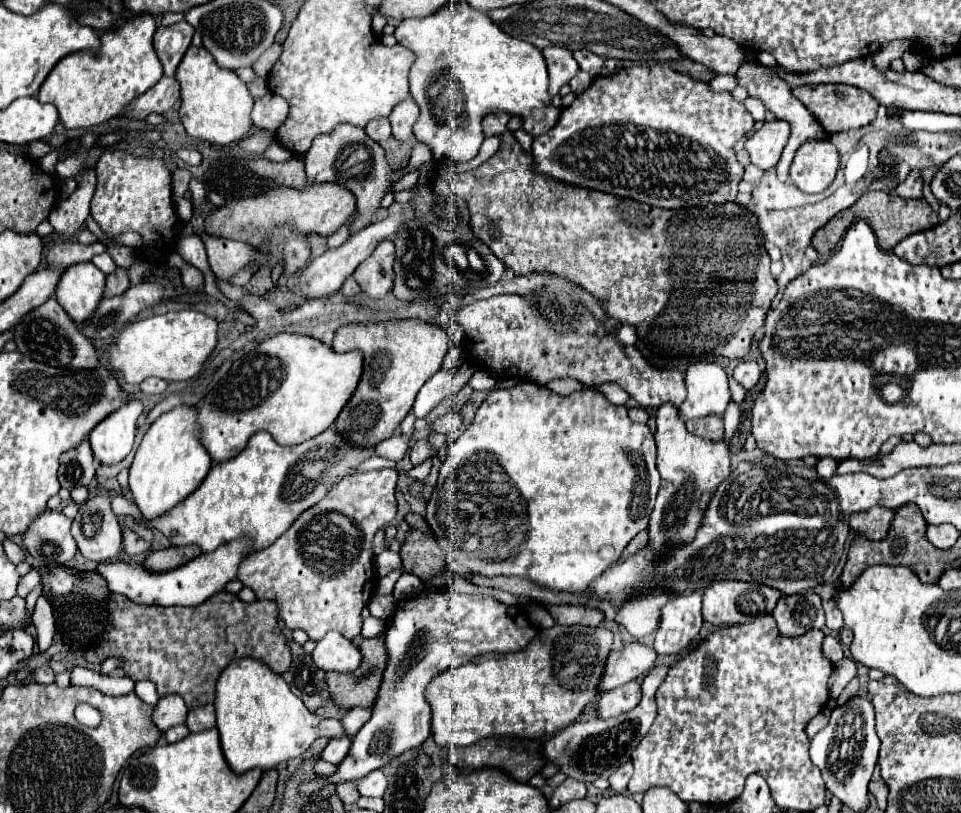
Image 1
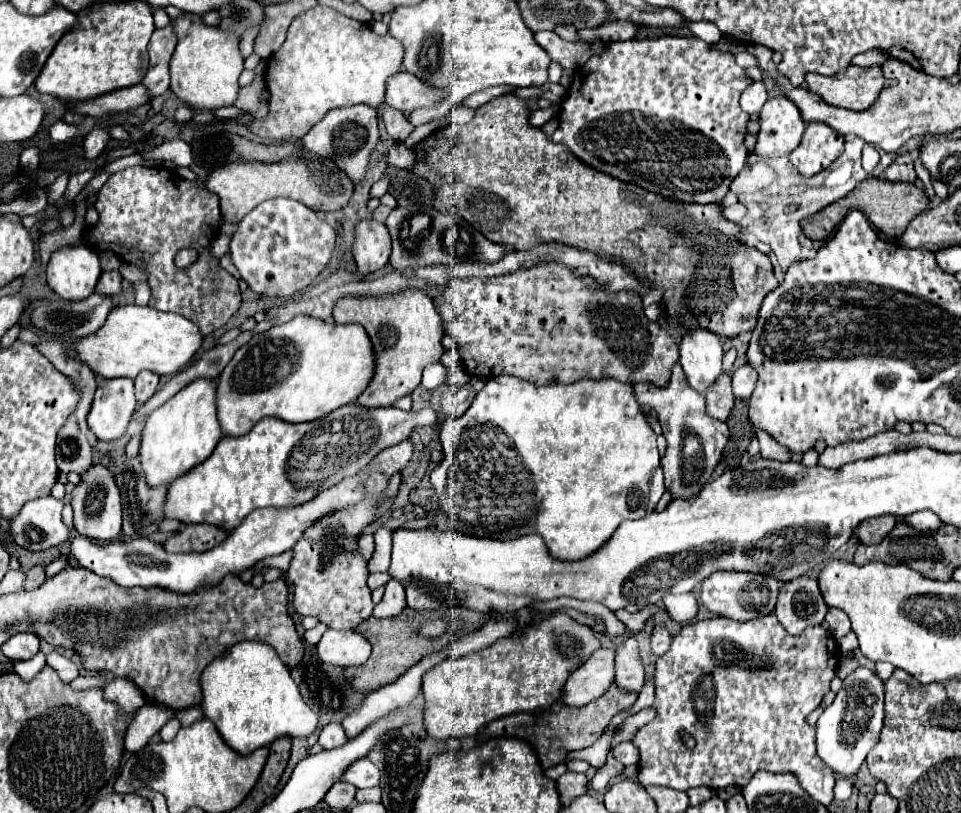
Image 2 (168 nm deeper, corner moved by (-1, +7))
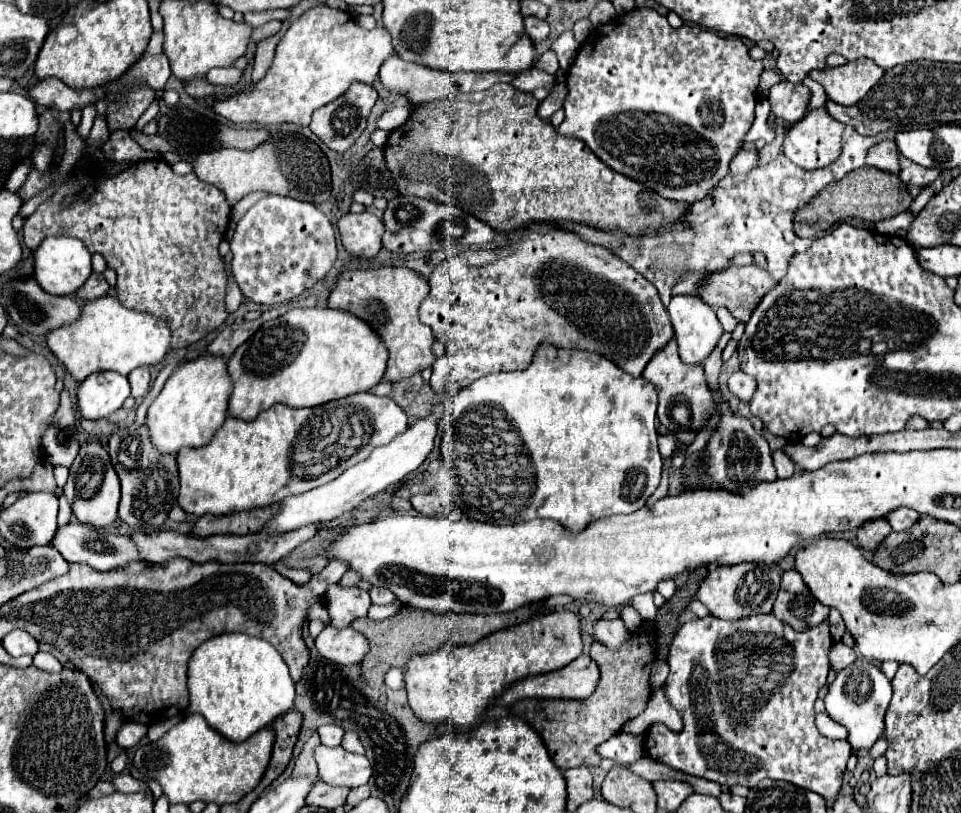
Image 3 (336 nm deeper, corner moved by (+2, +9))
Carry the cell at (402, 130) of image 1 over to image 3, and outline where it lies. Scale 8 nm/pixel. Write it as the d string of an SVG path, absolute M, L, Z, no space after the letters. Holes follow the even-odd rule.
M392 55L380 69L380 81L388 91L404 95L412 105L430 105L456 93L450 73L426 69Z

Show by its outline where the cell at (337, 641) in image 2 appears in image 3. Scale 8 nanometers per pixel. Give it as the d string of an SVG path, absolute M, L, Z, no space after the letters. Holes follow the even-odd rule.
M326 625L324 631L316 637L316 649L322 657L338 665L354 665L360 663L368 653L368 641L352 627L336 629Z

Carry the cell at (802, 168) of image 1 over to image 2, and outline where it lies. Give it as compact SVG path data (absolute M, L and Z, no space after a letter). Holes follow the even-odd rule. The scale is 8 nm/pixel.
M809 123L801 143L789 153L789 161L803 177L827 169L843 153L843 135L825 123Z

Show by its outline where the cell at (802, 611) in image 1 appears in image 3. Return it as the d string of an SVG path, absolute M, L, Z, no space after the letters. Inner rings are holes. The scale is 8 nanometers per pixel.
M784 571L782 583L778 591L778 599L774 603L772 613L786 625L796 631L810 629L812 625L820 625L828 617L828 607L824 607L812 593L806 589L798 571Z

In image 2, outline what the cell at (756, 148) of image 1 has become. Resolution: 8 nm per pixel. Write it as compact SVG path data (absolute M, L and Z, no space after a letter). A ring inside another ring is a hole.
M785 95L767 99L767 103L761 109L759 123L761 131L757 137L755 153L767 159L789 155L793 147L797 147L797 141L801 139L807 127L801 119L797 105Z

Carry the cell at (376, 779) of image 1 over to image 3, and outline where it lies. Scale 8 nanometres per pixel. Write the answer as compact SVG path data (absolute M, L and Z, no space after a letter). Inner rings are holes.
M324 747L316 749L318 775L328 785L344 785L344 787L360 787L366 785L372 775L372 765L366 755L348 753L342 747Z

